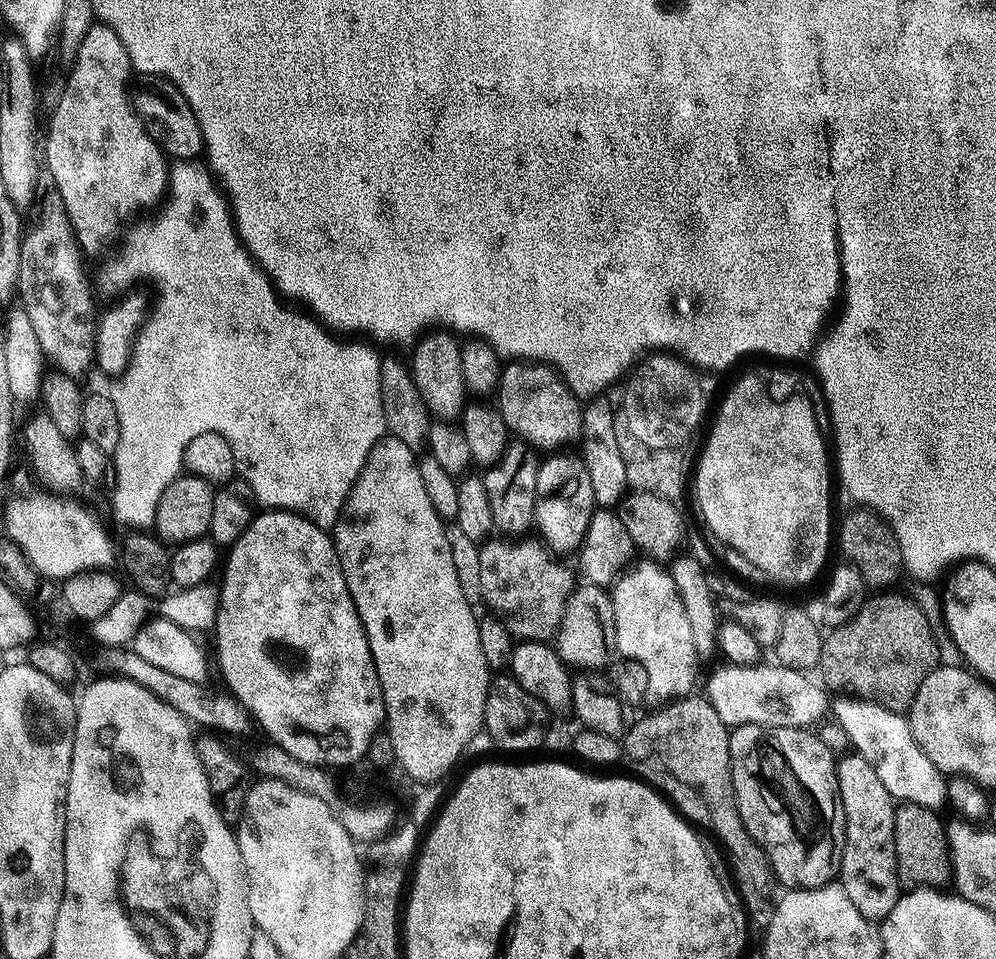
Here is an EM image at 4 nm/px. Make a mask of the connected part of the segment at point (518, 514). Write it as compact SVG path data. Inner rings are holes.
M523 442L509 443L497 464L483 473L486 495L490 500L493 526L497 533L516 538L533 527L536 518L536 487L541 457L537 449Z

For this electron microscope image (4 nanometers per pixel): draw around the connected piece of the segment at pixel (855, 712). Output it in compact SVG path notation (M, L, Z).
M836 698L831 701L830 716L846 732L849 745L859 756L866 758L870 766L874 766L878 779L882 781L882 786L886 786L893 800L933 810L945 805L948 799L945 773L940 772L938 766L922 754L918 742L914 742L907 715L891 712L869 700Z

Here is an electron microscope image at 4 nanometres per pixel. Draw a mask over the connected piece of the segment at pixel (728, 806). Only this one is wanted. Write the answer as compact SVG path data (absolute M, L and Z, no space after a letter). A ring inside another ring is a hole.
M689 694L657 708L660 708L657 712L642 717L633 728L631 725L625 731L622 737L623 755L644 756L647 752L653 752L674 779L681 780L694 791L700 792L708 807L712 828L716 831L715 839L730 857L730 872L733 877L736 875L734 883L739 899L744 899L744 908L754 919L767 921L774 907L773 901L768 901L768 887L774 884L774 877L763 850L756 845L754 838L750 838L738 814L730 762L729 725L718 718L707 699L700 697L699 700L696 694Z

